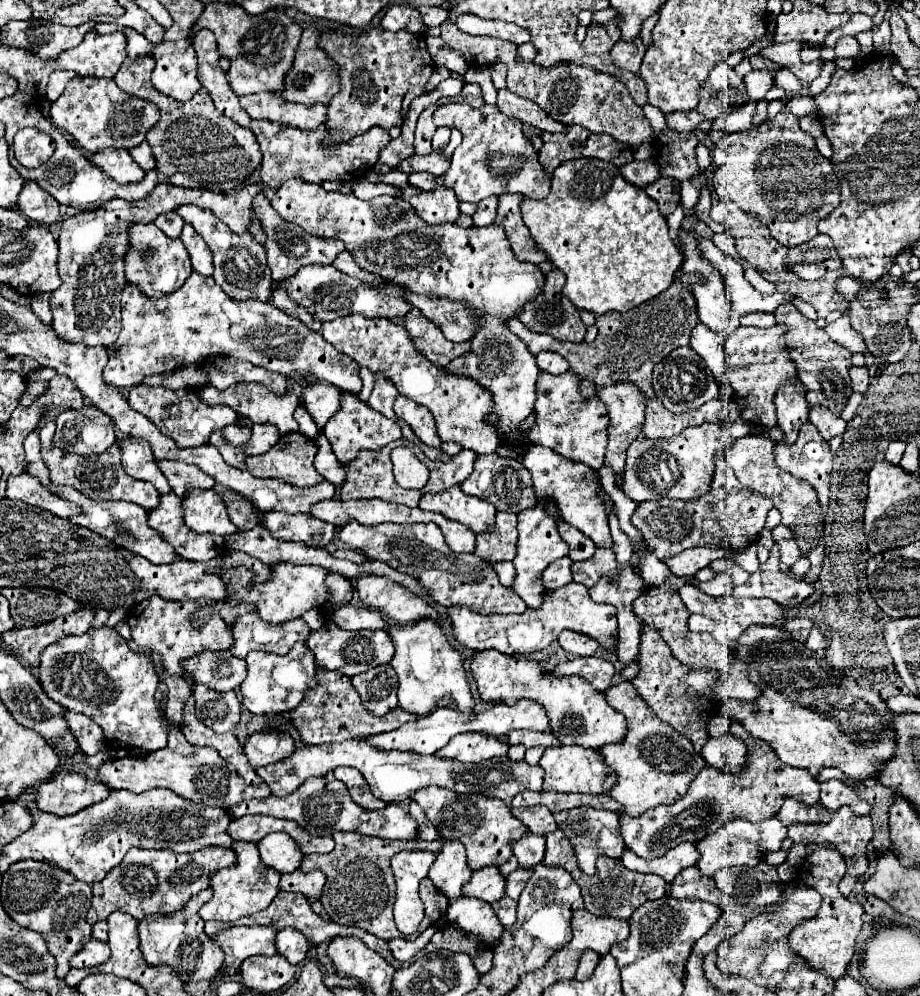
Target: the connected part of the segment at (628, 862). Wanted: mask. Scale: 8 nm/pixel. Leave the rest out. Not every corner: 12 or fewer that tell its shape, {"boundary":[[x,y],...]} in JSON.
{"boundary":[[682,843],[652,861],[624,851],[630,871],[660,875],[672,883],[682,869],[696,865],[700,853],[694,843]]}

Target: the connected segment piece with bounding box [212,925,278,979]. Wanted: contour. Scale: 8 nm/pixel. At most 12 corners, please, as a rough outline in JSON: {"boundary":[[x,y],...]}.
{"boundary":[[230,927],[214,943],[226,955],[224,967],[236,967],[252,955],[276,955],[276,929]]}

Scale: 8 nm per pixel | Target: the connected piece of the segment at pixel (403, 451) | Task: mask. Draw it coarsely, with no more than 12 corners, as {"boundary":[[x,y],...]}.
{"boundary":[[408,449],[392,451],[394,477],[404,489],[422,489],[428,467]]}

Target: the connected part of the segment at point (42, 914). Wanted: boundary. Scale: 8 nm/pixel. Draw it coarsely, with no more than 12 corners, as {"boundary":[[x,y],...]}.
{"boundary":[[48,863],[2,875],[2,905],[38,931],[56,975],[92,937],[88,883]]}

